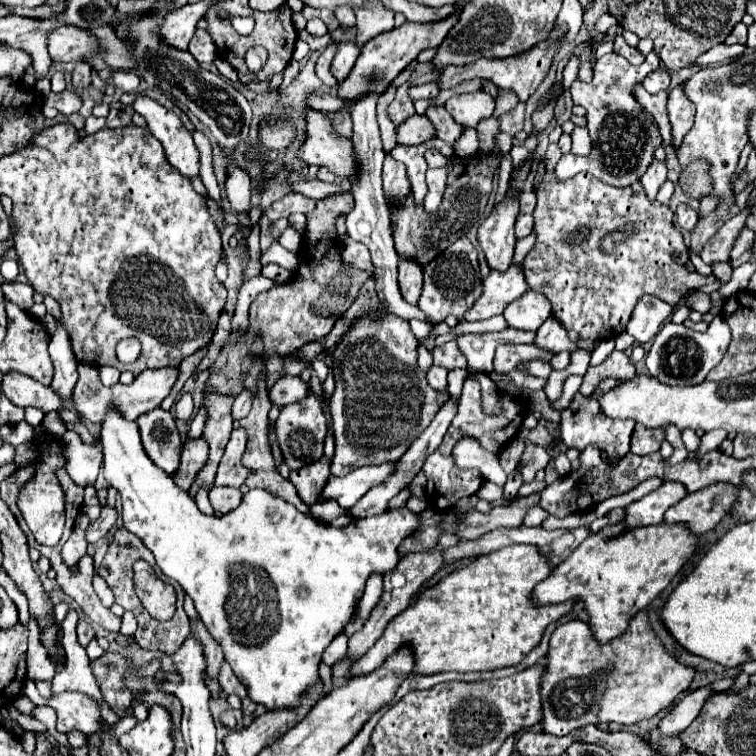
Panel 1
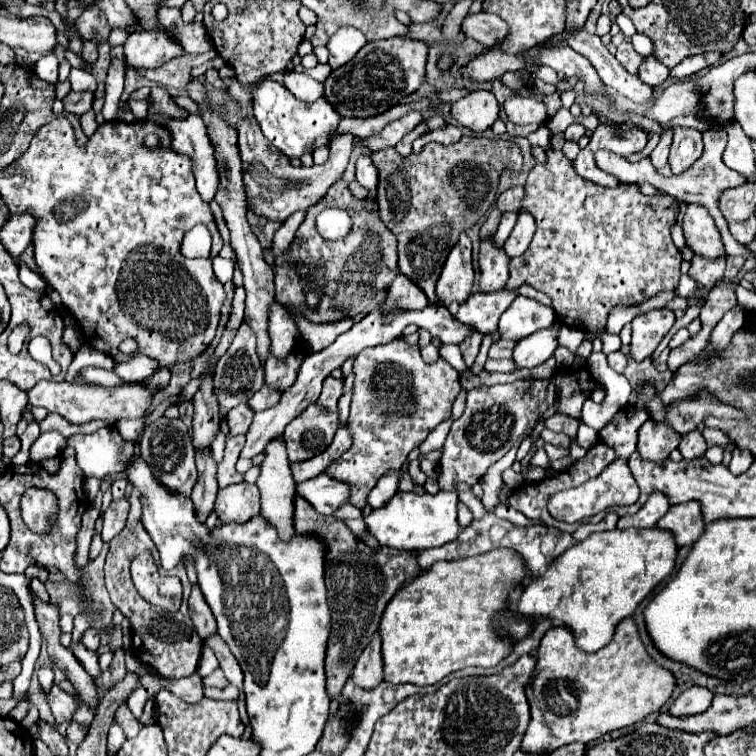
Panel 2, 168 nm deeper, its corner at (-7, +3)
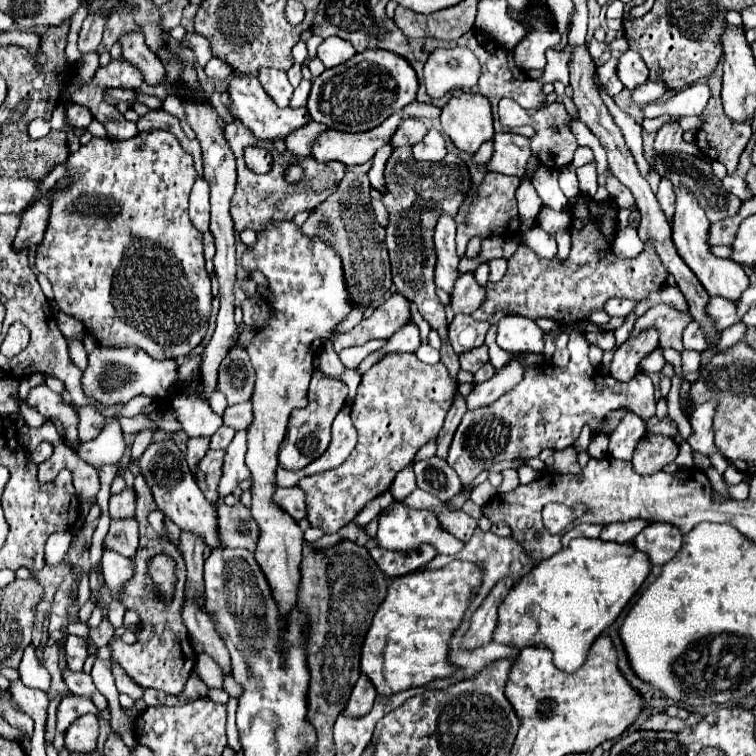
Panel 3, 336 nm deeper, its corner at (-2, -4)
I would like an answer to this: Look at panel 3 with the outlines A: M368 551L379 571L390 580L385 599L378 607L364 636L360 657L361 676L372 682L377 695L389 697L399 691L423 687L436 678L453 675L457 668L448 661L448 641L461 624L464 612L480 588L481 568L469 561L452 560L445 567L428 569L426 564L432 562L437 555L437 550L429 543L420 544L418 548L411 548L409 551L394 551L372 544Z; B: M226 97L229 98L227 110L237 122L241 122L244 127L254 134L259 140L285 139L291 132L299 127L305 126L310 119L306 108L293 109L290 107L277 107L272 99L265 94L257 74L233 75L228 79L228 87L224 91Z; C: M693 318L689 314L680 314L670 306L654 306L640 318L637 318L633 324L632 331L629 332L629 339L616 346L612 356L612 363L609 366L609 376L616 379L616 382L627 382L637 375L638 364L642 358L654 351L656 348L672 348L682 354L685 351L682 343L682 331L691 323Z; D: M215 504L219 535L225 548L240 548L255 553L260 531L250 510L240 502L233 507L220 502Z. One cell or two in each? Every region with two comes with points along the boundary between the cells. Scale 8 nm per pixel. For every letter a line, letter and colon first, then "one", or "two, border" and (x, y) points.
A: two, border (425, 568), (422, 567), (390, 579)
B: one
C: two, border (629, 338), (644, 330), (653, 329), (656, 332), (656, 341), (659, 347)
D: one

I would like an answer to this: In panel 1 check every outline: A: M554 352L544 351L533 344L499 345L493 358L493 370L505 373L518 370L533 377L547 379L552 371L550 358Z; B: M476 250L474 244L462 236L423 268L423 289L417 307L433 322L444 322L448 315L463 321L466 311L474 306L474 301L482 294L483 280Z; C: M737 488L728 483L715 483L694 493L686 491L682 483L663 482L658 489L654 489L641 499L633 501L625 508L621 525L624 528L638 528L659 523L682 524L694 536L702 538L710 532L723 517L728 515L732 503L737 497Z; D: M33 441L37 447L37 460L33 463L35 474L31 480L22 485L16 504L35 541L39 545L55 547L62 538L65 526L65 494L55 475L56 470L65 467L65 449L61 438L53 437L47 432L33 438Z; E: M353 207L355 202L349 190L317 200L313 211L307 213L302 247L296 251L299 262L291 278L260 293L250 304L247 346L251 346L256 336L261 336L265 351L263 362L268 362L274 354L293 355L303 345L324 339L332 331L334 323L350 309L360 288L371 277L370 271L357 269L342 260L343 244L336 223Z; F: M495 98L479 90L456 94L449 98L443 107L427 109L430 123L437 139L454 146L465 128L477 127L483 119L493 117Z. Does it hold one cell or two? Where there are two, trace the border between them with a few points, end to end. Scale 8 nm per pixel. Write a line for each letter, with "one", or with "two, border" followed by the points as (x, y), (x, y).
A: two, border (548, 361), (542, 358), (522, 361), (516, 367), (517, 369)
B: one
C: two, border (688, 492), (663, 513), (663, 521)
D: one
E: one
F: two, border (445, 106), (445, 111), (464, 128)

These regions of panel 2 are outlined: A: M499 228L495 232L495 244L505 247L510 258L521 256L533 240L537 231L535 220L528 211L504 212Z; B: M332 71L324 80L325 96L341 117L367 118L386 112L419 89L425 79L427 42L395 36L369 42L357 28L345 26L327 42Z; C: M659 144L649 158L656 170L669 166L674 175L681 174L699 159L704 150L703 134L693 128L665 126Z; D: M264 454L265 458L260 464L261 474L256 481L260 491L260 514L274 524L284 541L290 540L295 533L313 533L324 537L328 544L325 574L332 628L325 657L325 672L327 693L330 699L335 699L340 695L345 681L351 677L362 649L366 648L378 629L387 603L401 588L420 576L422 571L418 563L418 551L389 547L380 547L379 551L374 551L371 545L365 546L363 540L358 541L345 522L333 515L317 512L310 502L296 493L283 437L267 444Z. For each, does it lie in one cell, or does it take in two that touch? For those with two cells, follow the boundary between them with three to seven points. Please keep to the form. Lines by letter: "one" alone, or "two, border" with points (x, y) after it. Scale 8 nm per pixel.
A: two, border (518, 213), (510, 233), (504, 240), (504, 246)
B: two, border (367, 40), (352, 58), (332, 70)
C: two, border (672, 129), (670, 146), (668, 162)
D: two, border (295, 492), (292, 500), (292, 524), (296, 532)

